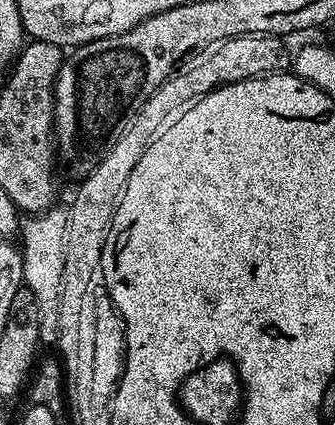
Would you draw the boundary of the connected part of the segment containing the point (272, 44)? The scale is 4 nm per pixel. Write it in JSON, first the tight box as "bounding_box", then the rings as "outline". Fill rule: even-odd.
{"bounding_box":[56,35,291,390],"outline":[[[240,35],[224,39],[217,46],[208,48],[202,54],[205,55],[202,59],[194,58],[188,65],[182,66],[163,85],[159,85],[159,89],[155,89],[151,97],[147,97],[137,116],[122,129],[108,153],[97,162],[97,168],[80,180],[78,187],[81,188],[73,199],[73,207],[68,208],[69,236],[59,305],[59,337],[56,341],[56,346],[61,347],[59,358],[65,368],[65,382],[70,388],[87,387],[89,390],[93,387],[97,356],[97,302],[94,290],[101,273],[101,258],[109,226],[117,212],[117,202],[127,185],[127,177],[131,177],[131,169],[139,165],[139,157],[147,153],[149,146],[165,128],[179,121],[179,117],[183,117],[183,113],[187,113],[191,105],[198,103],[216,87],[288,72],[291,67],[291,51],[285,48],[285,43],[286,40],[279,35]]]}

